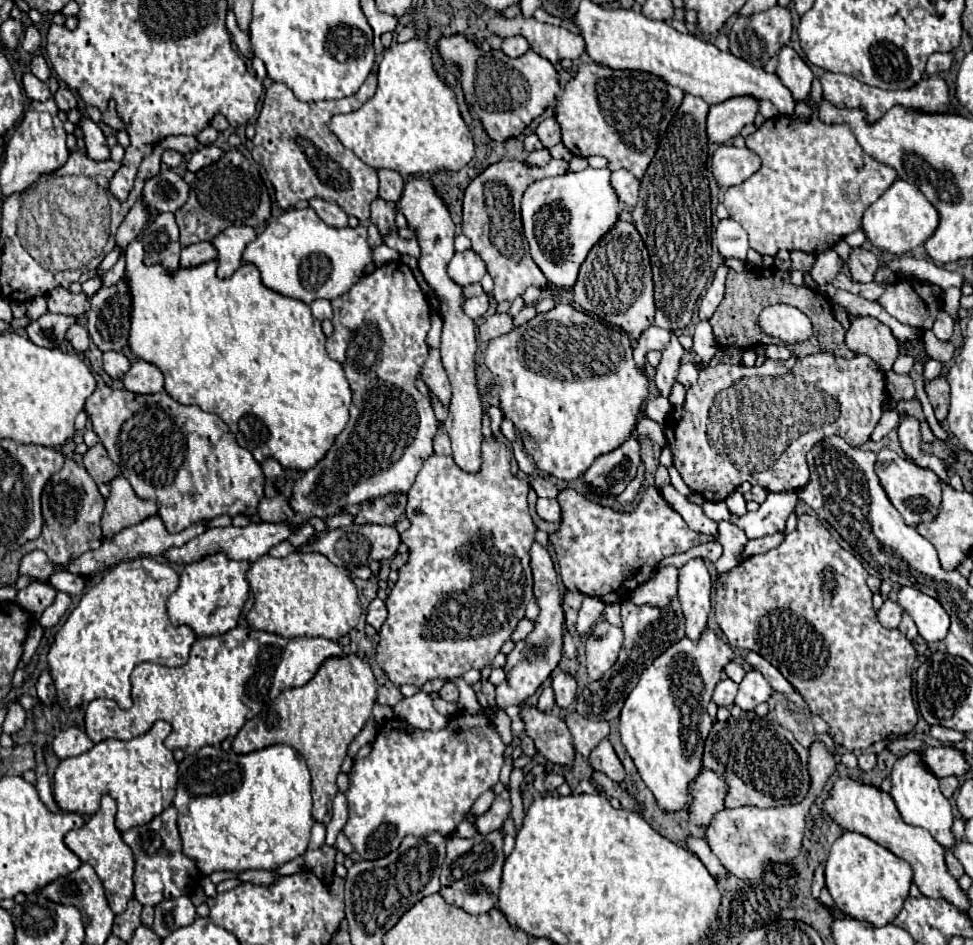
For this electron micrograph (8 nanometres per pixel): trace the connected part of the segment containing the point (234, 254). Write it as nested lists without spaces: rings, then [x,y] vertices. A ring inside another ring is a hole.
[[[229,226],[227,230],[221,230],[213,246],[217,250],[217,276],[219,278],[231,278],[233,272],[243,264],[241,254],[245,246],[255,238],[255,230],[249,226]]]

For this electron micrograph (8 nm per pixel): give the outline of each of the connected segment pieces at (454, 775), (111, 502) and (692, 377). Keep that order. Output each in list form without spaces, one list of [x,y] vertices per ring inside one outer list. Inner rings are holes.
[[[457,714],[449,720],[449,724],[439,730],[419,730],[403,720],[389,720],[377,732],[373,748],[369,756],[355,760],[351,768],[351,796],[347,790],[349,804],[349,820],[343,828],[345,836],[351,840],[355,850],[363,860],[383,858],[389,852],[397,850],[401,840],[409,834],[427,836],[431,832],[439,832],[441,836],[455,834],[457,826],[465,820],[465,814],[473,806],[473,802],[485,792],[491,790],[499,782],[499,770],[505,762],[505,744],[497,730],[493,730],[487,714]]]
[[[117,476],[109,482],[109,492],[111,494],[105,502],[105,512],[101,518],[103,538],[111,538],[119,530],[157,514],[155,502],[137,498],[123,476]]]
[[[685,362],[681,364],[679,368],[679,378],[677,378],[685,388],[689,388],[695,380],[697,380],[697,366],[691,364],[691,362]]]

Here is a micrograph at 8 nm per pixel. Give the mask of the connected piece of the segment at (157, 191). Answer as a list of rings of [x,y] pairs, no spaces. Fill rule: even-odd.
[[[163,170],[143,188],[143,198],[151,214],[157,212],[175,212],[187,200],[189,186],[187,182],[177,176],[173,170]]]

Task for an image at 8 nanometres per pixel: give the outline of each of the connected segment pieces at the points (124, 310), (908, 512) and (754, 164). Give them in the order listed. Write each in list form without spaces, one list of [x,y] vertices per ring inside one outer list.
[[[121,278],[115,286],[101,286],[89,300],[89,336],[101,352],[121,352],[129,342],[131,330],[131,292],[129,280]]]
[[[881,448],[877,454],[877,462],[875,462],[875,472],[881,480],[881,486],[885,488],[891,504],[899,510],[899,514],[903,516],[905,524],[911,528],[917,528],[923,522],[931,522],[939,516],[941,512],[941,492],[943,492],[943,480],[927,470],[927,468],[919,468],[913,462],[907,462],[905,458],[901,458],[899,454],[895,454],[889,448]]]
[[[721,144],[713,154],[713,176],[719,186],[735,186],[747,180],[761,168],[761,158],[747,146],[737,148],[733,144]]]

